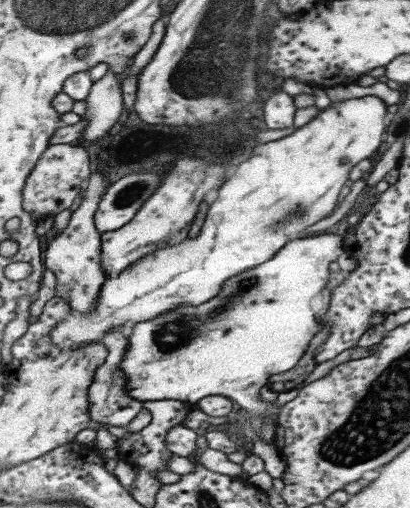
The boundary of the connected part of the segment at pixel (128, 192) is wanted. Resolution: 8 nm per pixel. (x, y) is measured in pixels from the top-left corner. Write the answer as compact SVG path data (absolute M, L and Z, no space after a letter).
M136 172L110 184L97 210L97 231L102 235L127 225L161 185L165 173Z

